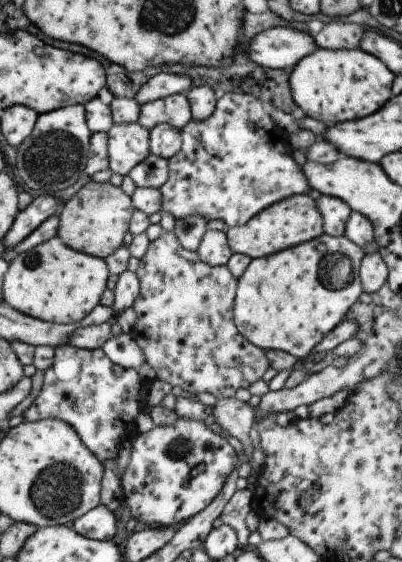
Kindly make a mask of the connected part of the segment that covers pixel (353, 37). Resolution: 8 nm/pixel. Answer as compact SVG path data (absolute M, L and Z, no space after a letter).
M336 20L323 24L313 39L319 48L350 50L359 47L363 32L364 28L358 24Z

